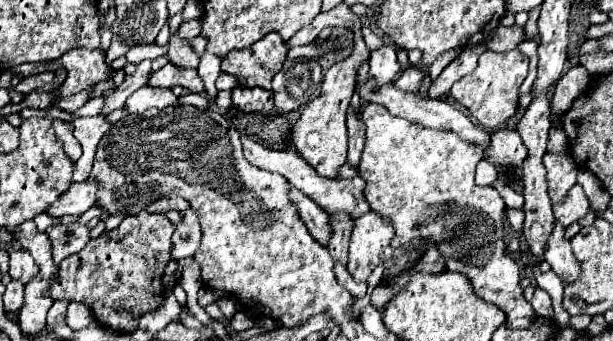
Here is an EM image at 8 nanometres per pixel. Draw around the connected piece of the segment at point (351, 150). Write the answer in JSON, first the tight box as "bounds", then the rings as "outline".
{"bounds":[346,109,364,167],"outline":[[[352,109],[348,111],[346,123],[348,123],[348,159],[346,159],[346,163],[350,167],[358,167],[360,153],[364,147],[364,123],[360,121],[360,115],[356,115]]]}

